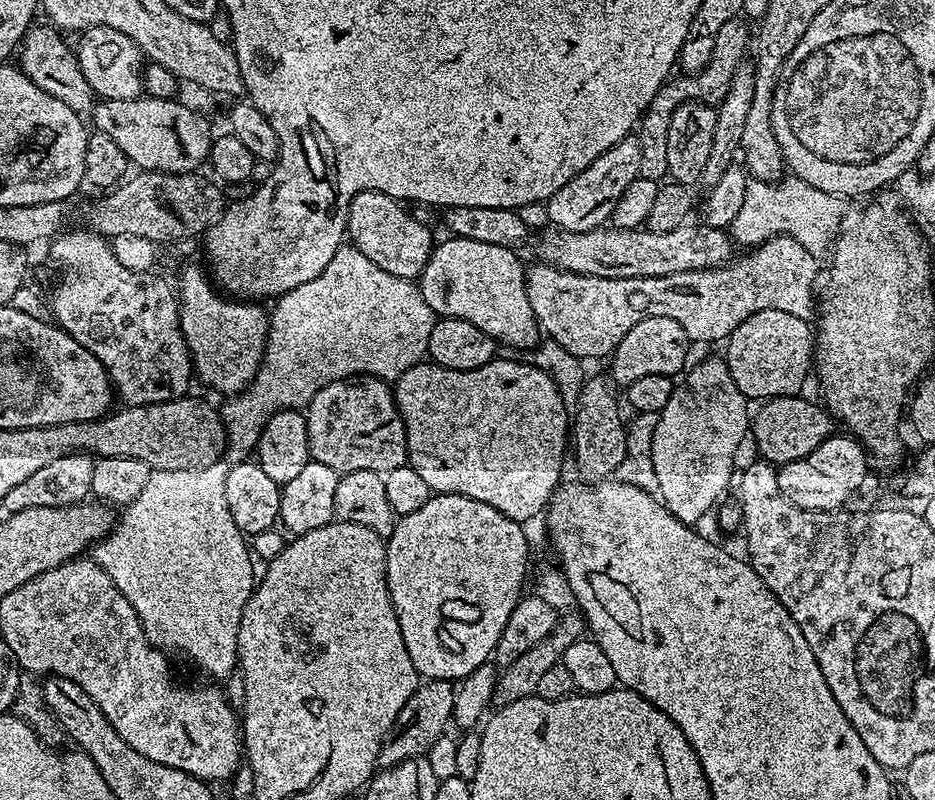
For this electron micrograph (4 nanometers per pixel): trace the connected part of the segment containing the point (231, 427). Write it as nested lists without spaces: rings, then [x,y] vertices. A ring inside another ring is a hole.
[[[341,246],[318,278],[303,286],[294,286],[294,290],[282,294],[272,306],[264,356],[256,376],[244,391],[229,395],[224,400],[224,408],[219,409],[220,419],[224,422],[226,456],[232,462],[243,461],[247,457],[244,455],[255,449],[266,422],[275,412],[287,408],[303,409],[314,394],[318,394],[322,386],[330,386],[330,382],[351,376],[379,376],[394,382],[406,369],[423,361],[430,333],[438,319],[422,298],[417,283],[382,270],[355,246]]]

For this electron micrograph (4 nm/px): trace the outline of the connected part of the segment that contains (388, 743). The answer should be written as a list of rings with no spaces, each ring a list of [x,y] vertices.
[[[425,679],[418,685],[414,694],[410,694],[410,702],[406,702],[406,706],[398,710],[398,718],[394,718],[394,726],[390,726],[380,747],[377,765],[380,768],[388,768],[399,760],[427,757],[430,746],[434,746],[434,742],[438,742],[438,738],[442,738],[449,731],[455,697],[456,688],[450,680]]]

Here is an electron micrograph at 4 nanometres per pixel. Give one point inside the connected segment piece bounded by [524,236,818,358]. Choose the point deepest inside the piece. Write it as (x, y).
(588, 316)

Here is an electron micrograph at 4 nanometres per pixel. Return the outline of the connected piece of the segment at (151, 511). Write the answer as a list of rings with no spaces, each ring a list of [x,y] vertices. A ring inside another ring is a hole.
[[[221,458],[208,468],[195,468],[194,470],[152,470],[150,478],[146,482],[146,487],[142,489],[142,494],[134,498],[134,502],[128,505],[119,513],[114,527],[104,539],[98,541],[91,549],[90,558],[122,590],[126,602],[134,606],[138,618],[144,627],[144,633],[148,636],[148,641],[165,653],[181,652],[188,660],[193,660],[200,668],[205,668],[212,676],[228,676],[237,671],[238,661],[236,651],[238,650],[238,630],[242,622],[242,610],[246,610],[246,602],[251,598],[254,591],[254,576],[252,580],[252,556],[248,553],[249,541],[243,532],[234,526],[234,518],[230,514],[230,506],[226,506],[226,474],[230,464],[227,459]]]

